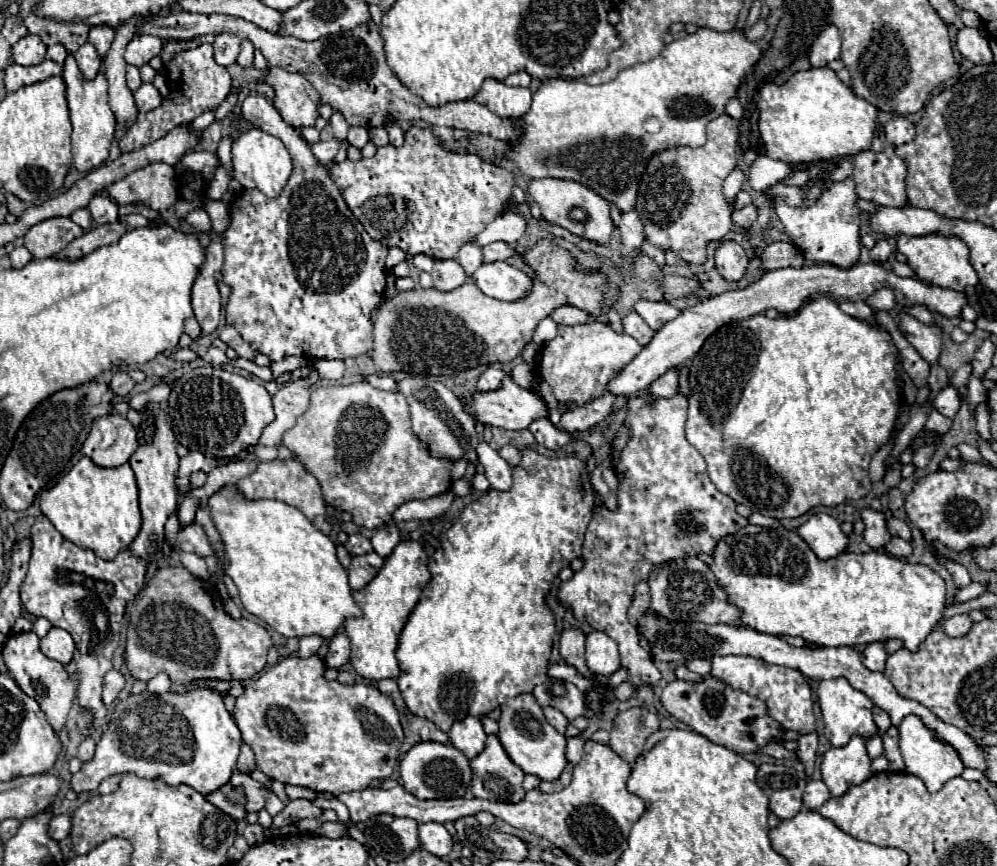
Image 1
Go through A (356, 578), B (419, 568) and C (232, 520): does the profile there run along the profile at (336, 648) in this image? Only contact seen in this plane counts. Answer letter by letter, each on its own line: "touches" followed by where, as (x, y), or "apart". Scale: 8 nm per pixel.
A: apart
B: touches (349, 642)
C: touches (333, 634)

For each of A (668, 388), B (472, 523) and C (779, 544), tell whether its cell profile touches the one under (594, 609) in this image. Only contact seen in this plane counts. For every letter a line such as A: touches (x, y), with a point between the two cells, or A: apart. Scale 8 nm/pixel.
A: touches (660, 398)
B: touches (586, 531)
C: touches (724, 537)

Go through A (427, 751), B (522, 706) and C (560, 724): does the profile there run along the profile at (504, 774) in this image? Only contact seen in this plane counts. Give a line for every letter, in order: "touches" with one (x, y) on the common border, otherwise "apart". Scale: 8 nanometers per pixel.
A: touches (472, 774)
B: touches (508, 755)
C: apart

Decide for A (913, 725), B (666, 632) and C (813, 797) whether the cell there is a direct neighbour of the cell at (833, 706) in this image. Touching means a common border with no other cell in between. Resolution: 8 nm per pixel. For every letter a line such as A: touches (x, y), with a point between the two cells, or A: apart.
A: apart
B: touches (851, 685)
C: apart

